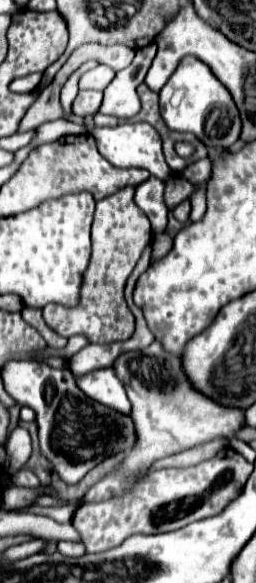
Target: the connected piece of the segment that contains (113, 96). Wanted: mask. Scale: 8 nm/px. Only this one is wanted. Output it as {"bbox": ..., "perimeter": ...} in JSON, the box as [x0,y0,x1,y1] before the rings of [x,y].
{"bbox":[97,42,157,118],"perimeter":[[[151,42],[151,46],[145,46],[143,50],[137,50],[135,60],[131,62],[131,66],[117,72],[113,82],[105,88],[103,104],[97,110],[99,114],[113,114],[113,116],[119,116],[119,118],[133,118],[141,110],[139,96],[137,96],[137,86],[143,82],[155,52],[157,52],[157,44]]]}

